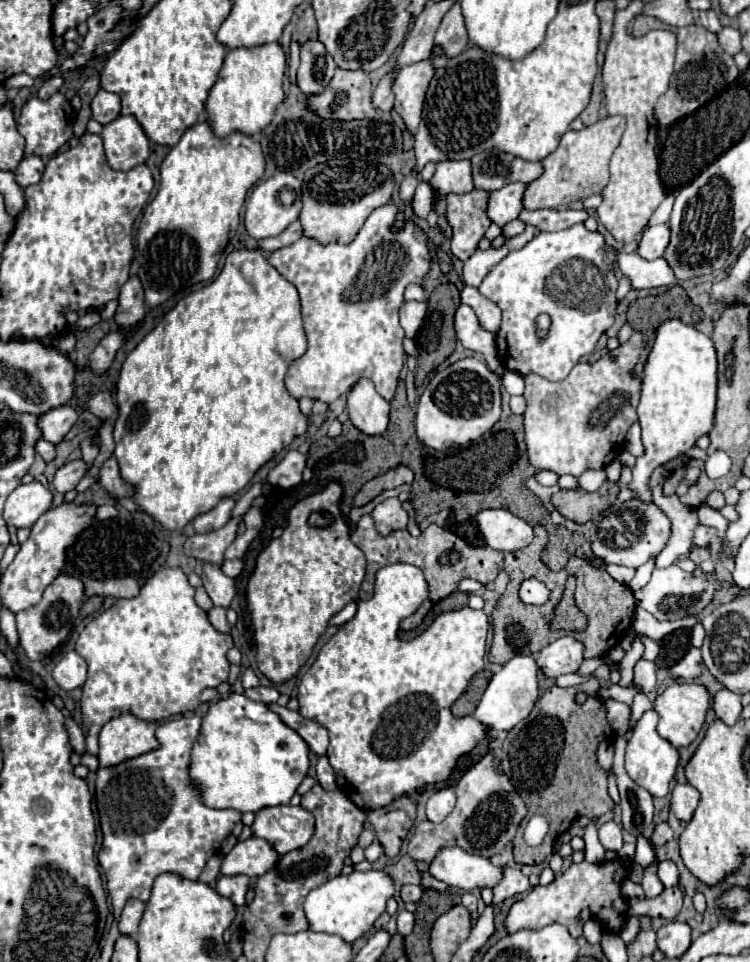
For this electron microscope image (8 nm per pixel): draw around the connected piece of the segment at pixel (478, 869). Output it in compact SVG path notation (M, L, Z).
M457 845L439 849L429 865L429 873L445 885L465 891L471 891L475 887L495 887L503 877L503 871L495 867L489 859L471 855Z

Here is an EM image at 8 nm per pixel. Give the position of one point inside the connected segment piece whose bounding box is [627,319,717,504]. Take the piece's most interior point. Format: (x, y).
(679, 383)

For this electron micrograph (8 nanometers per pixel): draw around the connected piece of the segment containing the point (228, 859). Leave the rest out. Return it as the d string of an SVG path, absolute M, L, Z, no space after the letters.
M249 837L247 841L237 843L221 863L221 875L247 875L247 877L261 877L267 873L279 855L277 851L263 839Z

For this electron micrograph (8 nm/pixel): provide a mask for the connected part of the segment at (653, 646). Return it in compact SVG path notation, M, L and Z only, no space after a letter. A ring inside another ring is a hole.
M641 637L641 641L643 641L643 645L645 645L645 653L643 653L643 657L645 659L649 659L649 661L653 661L657 655L659 655L659 643L657 641L653 641L653 639L649 639L649 637Z

